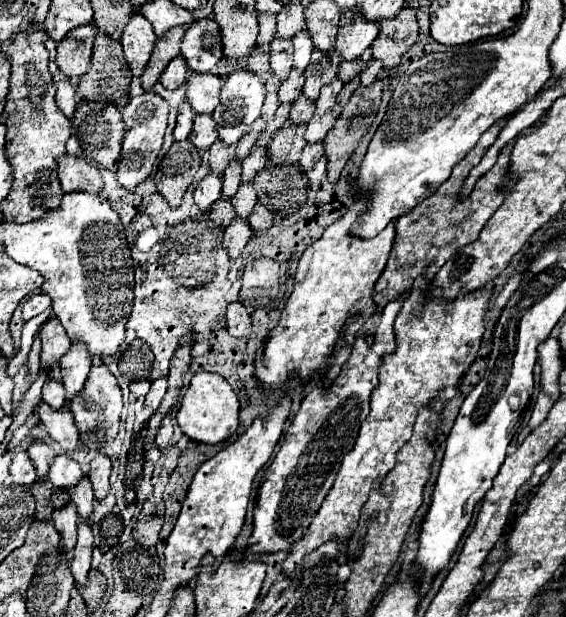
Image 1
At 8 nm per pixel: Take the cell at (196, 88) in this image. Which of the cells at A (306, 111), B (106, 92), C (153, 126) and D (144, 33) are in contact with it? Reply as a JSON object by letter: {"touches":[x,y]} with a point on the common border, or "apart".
{"A":"apart","B":"apart","C":"apart","D":"apart"}

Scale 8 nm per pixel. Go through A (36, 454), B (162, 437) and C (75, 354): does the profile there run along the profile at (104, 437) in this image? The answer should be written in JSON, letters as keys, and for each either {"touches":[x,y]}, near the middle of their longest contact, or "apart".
{"A":"apart","B":"apart","C":{"touches":[83,384]}}

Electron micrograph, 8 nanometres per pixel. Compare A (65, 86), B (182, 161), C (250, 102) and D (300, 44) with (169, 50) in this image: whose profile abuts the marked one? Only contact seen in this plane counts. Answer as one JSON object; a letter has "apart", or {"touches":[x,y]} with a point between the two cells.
{"A":"apart","B":"apart","C":"apart","D":"apart"}

